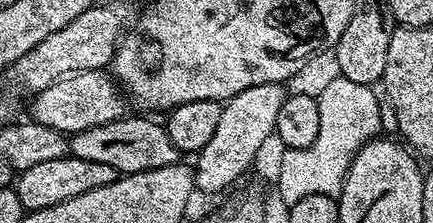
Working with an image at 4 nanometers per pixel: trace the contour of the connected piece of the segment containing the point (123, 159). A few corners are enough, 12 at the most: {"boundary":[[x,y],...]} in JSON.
{"boundary":[[128,115],[72,133],[70,156],[121,175],[180,160],[166,128]]}

